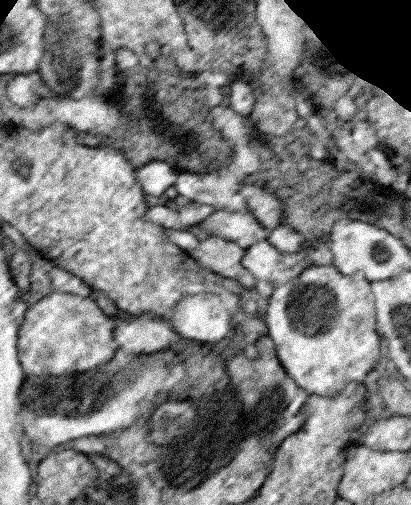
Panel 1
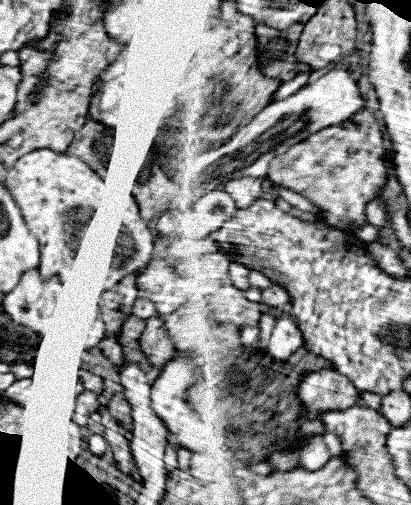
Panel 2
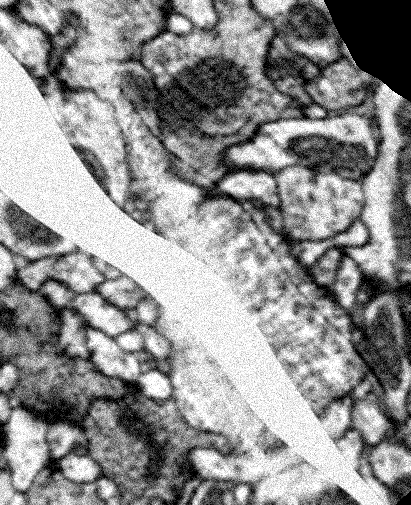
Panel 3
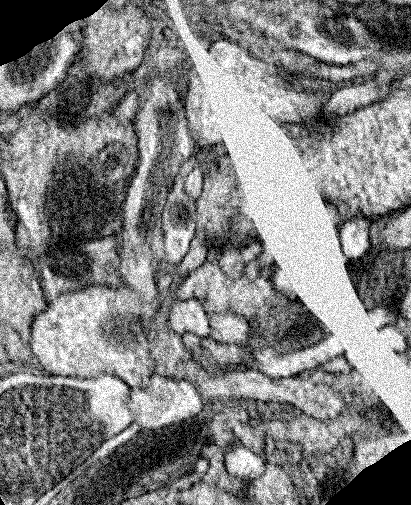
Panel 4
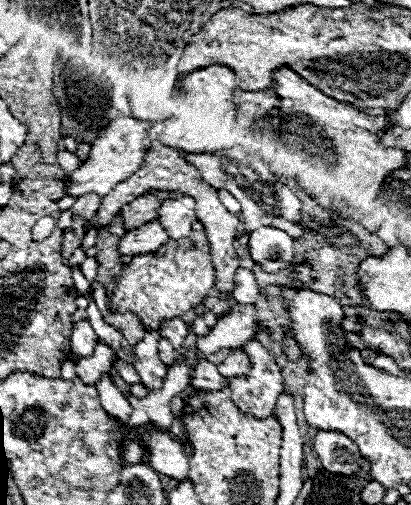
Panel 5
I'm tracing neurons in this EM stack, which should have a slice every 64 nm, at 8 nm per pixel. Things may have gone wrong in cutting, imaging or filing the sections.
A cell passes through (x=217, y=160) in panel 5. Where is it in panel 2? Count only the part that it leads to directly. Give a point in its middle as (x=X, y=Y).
(x=253, y=147)

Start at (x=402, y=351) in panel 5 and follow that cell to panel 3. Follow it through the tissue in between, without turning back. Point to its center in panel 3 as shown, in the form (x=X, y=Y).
(x=312, y=205)

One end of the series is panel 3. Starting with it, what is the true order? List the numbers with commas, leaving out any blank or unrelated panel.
3, 1, 2, 4, 5

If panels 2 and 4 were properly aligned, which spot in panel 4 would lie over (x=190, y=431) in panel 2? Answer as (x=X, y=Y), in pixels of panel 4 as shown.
(x=322, y=352)

